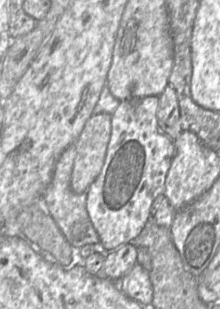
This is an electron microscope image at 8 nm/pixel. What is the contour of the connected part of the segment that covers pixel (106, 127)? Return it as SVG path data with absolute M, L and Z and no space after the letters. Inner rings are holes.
M93 114L85 123L75 142L76 156L73 162L70 187L76 194L84 193L100 174L111 135L111 114Z

